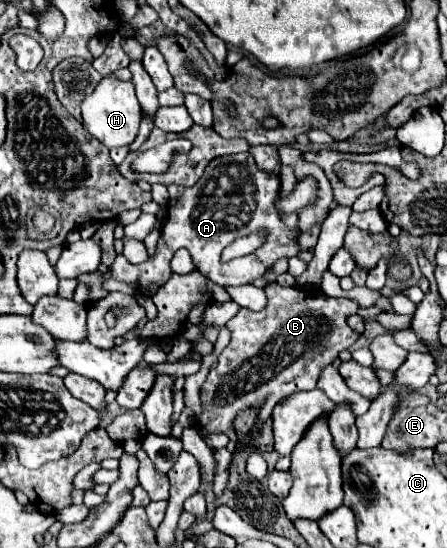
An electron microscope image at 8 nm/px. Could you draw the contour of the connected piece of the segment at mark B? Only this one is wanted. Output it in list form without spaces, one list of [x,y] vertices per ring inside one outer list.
[[[279,283],[265,285],[267,305],[261,311],[251,311],[241,307],[239,313],[227,321],[227,329],[233,333],[231,343],[219,355],[219,363],[215,369],[209,371],[207,381],[201,387],[201,405],[203,411],[197,415],[195,425],[209,433],[225,433],[227,429],[235,429],[235,417],[245,409],[259,409],[257,425],[250,434],[252,440],[257,440],[259,427],[269,419],[273,405],[299,389],[315,389],[317,377],[325,365],[331,365],[341,349],[351,349],[351,345],[361,337],[347,325],[347,317],[359,311],[357,301],[347,297],[327,297],[313,289],[297,289],[297,287],[281,287]]]

